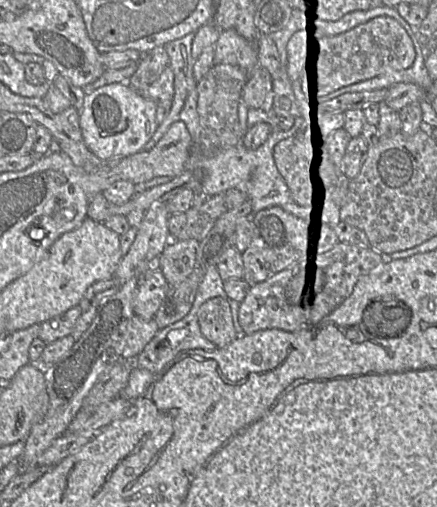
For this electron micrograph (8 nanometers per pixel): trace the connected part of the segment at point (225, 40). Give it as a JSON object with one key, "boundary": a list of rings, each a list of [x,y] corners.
{"boundary":[[[220,30],[214,45],[213,64],[230,64],[251,72],[258,65],[256,44],[240,36],[235,30]]]}

